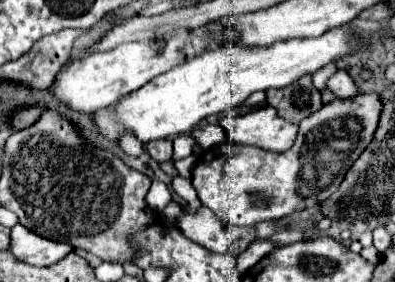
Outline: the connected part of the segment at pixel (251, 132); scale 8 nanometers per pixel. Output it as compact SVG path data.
M271 106L257 108L253 112L243 114L243 116L223 116L219 120L219 124L225 128L227 138L231 142L253 144L257 148L265 148L265 150L271 150L271 152L285 152L285 150L289 150L293 146L295 138L297 138L297 130L299 130L299 124L285 122L285 118L281 118L277 114L277 110L273 110Z

